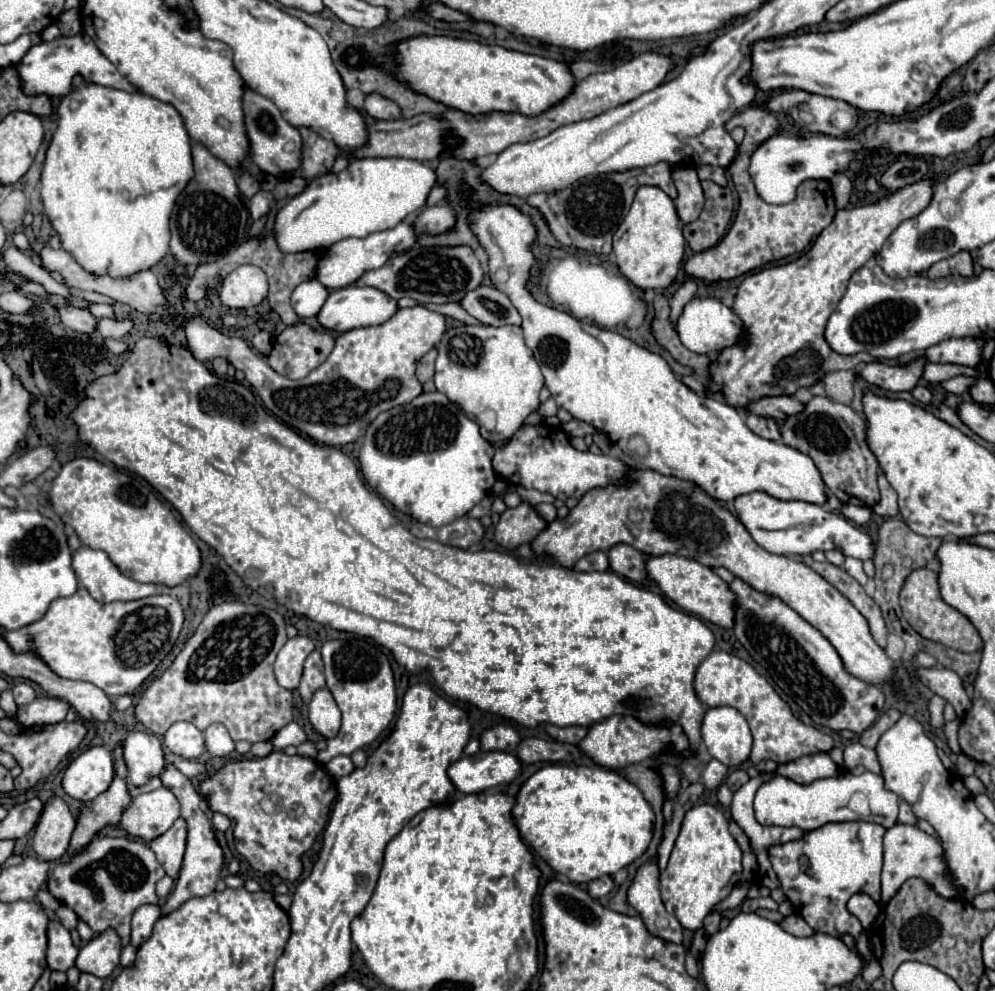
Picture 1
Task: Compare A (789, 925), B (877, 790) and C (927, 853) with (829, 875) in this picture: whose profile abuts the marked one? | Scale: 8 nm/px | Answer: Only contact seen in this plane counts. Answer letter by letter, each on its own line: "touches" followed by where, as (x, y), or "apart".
A: touches (805, 921)
B: touches (848, 821)
C: touches (882, 867)

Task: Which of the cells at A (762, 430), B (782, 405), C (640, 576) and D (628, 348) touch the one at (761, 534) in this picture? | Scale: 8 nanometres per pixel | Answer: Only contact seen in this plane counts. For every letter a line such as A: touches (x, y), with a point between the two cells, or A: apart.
A: apart
B: apart
C: apart
D: touches (778, 498)

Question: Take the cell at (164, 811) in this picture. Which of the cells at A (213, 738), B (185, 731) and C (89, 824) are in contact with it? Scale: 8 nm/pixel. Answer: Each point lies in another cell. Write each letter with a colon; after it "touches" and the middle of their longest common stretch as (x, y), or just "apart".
A: apart
B: apart
C: touches (122, 811)

